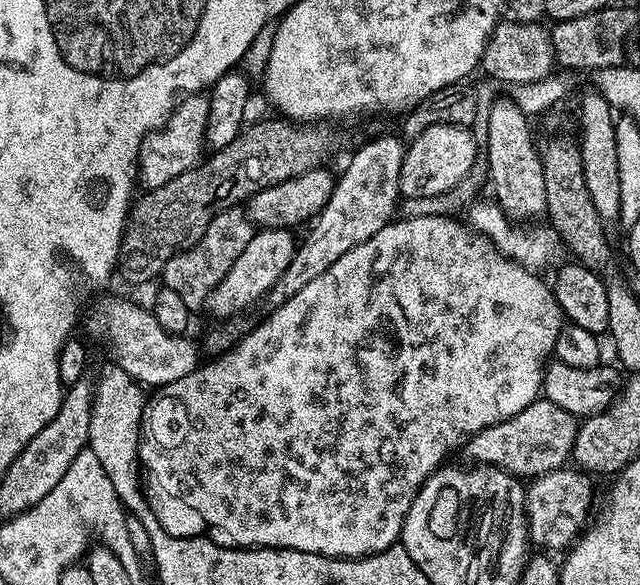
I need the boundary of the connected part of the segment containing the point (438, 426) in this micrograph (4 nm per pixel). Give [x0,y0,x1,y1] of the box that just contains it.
[139,214,565,558]

